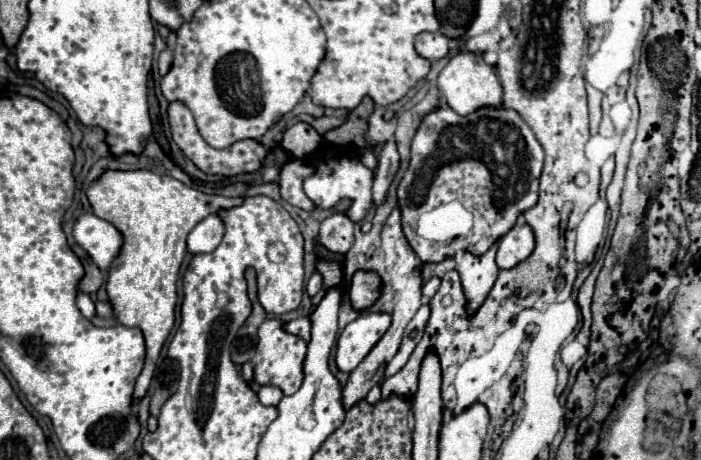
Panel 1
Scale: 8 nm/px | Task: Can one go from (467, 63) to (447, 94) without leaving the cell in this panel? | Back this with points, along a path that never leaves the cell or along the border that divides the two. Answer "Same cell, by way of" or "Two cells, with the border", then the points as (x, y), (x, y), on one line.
Same cell, by way of (461, 79)

